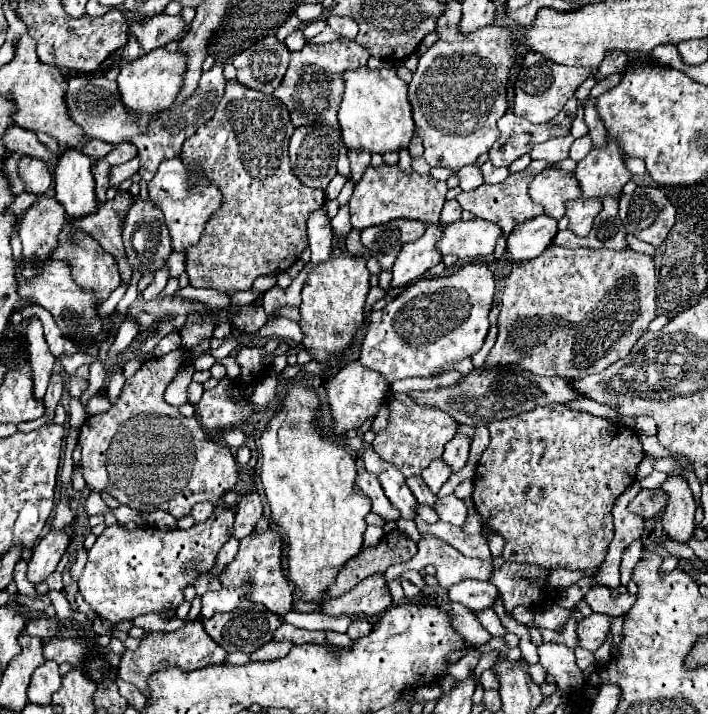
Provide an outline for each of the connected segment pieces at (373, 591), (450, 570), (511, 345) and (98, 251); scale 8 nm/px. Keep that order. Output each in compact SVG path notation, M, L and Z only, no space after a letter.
M372 574L364 578L354 590L342 594L342 598L330 598L322 602L320 610L332 616L338 614L368 614L378 616L388 606L392 606L392 594L384 574Z
M422 538L420 546L428 544L430 558L434 568L436 568L436 578L442 588L449 589L454 584L466 580L466 578L476 578L476 580L488 580L492 572L492 562L490 560L476 560L476 558L466 558L452 546L440 542L440 540L428 540Z
M550 244L538 258L516 266L510 272L510 276L506 278L506 288L502 294L500 314L498 314L498 340L496 340L494 348L490 350L488 358L484 360L484 368L502 366L502 364L518 364L532 374L562 376L562 378L584 378L586 374L596 374L596 372L606 370L616 360L628 356L628 352L632 350L636 340L648 330L648 324L656 316L654 314L654 310L656 310L656 286L654 286L654 282L656 282L656 268L654 268L652 256L648 256L648 254L640 254L640 252L634 252L630 248L626 248L626 250L606 250L606 248L594 250L594 248L560 248L556 244Z
M66 222L66 226L62 226L62 234L58 234L58 246L54 248L54 254L50 254L50 260L68 262L74 282L82 290L92 292L100 302L104 302L120 286L118 264L114 262L112 254L106 254L106 250L102 250L102 246L94 242L94 238L90 238L88 234L82 234L82 230L76 230L74 234L70 232L72 232L72 224Z

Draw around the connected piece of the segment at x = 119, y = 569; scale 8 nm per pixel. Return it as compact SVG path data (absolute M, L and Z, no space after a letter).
M216 506L206 522L198 522L188 530L158 530L154 526L126 530L120 524L108 526L88 550L88 562L78 578L80 594L98 618L112 624L152 612L168 622L164 606L176 610L184 602L184 590L194 586L200 574L212 574L216 556L232 536L232 530L234 510L226 506Z

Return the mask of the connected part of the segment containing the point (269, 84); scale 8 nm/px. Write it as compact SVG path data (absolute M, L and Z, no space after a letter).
M276 34L258 40L232 60L238 70L238 82L264 94L272 94L282 82L288 62L290 50L286 50L286 44L280 42Z

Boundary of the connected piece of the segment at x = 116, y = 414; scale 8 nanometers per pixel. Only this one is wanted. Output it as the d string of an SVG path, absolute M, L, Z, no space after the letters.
M176 348L160 358L150 358L142 368L126 380L118 402L104 414L89 417L80 428L78 443L81 446L82 473L90 490L106 490L120 504L130 506L142 514L152 510L170 512L174 518L188 516L192 506L198 502L218 502L224 492L232 490L238 472L236 458L226 444L208 440L208 434L202 430L196 418L186 418L178 412L176 406L170 406L164 400L164 390L174 380L178 370L192 360L190 350Z

